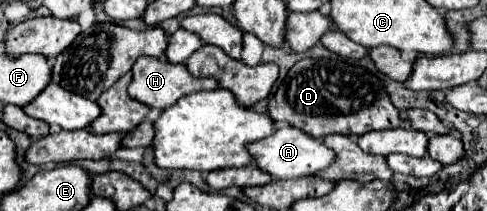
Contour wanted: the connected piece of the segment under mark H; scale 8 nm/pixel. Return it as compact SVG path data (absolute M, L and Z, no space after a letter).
M139 57L133 65L133 81L129 85L129 93L137 101L163 111L169 105L177 103L177 99L181 99L183 95L189 95L201 89L215 89L217 85L219 83L213 77L193 77L183 63L169 63L165 59L155 59L155 57Z

